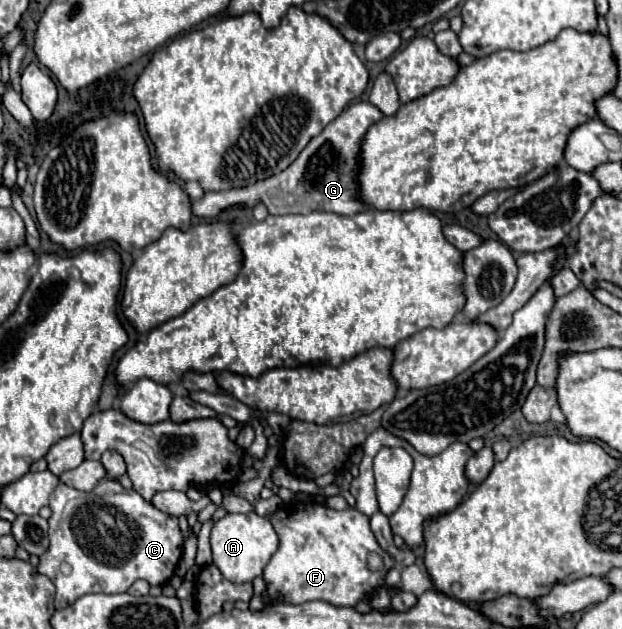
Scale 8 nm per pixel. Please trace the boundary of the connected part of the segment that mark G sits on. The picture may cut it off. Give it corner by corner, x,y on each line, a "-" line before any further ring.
357,101
349,105
337,119
333,119
321,135
309,141
309,145
299,153
299,157
279,175
261,179
251,187
239,187
231,191
205,193
203,199
193,201
193,215
215,217
221,209
231,205
257,205
265,203
271,215
289,215
291,209
299,213
307,211
331,211
337,215
355,215
367,205
357,199
355,175
359,169
359,145
365,131
383,119
383,113
369,101

